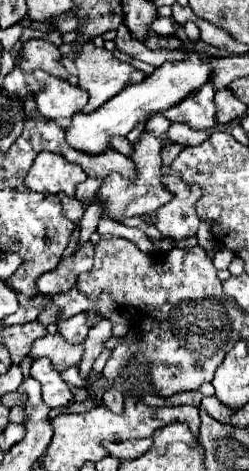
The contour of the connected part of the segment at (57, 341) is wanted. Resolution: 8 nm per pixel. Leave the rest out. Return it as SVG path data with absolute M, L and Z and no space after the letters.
M45 335L33 343L29 355L33 359L49 357L55 363L55 369L63 371L81 361L83 345L71 345L61 335Z

